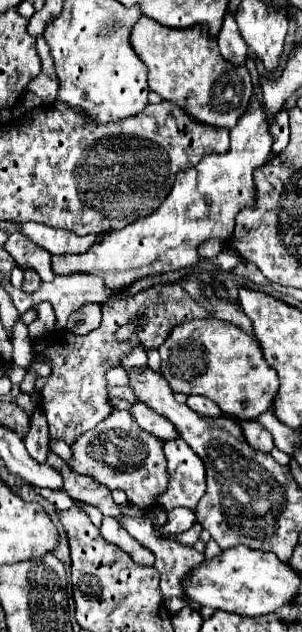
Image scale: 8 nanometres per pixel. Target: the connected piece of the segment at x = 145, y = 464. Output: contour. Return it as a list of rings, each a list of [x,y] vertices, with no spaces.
[[[113,411],[107,419],[125,419],[125,423],[115,427],[113,433],[103,433],[103,421],[101,421],[101,425],[77,437],[77,441],[71,445],[73,457],[67,461],[67,467],[79,475],[91,477],[93,481],[105,485],[111,491],[113,489],[125,491],[133,505],[151,511],[155,507],[155,497],[161,495],[169,483],[163,455],[163,441],[151,437],[135,423],[129,423],[131,419],[129,411]]]

